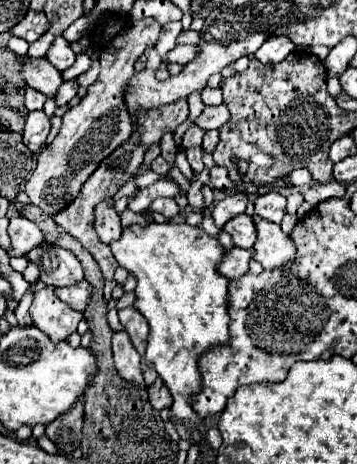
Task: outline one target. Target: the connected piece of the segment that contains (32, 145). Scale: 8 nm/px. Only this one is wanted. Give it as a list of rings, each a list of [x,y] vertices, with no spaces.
[[[29,112],[25,128],[23,128],[23,144],[31,152],[39,152],[45,144],[45,138],[49,134],[49,118],[45,112]]]

